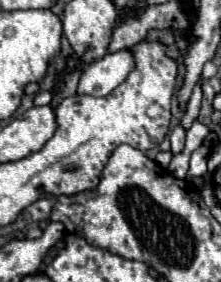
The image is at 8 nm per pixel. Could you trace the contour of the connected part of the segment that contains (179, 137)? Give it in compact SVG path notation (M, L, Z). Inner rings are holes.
M179 122L171 132L171 152L179 154L183 150L183 146L185 146L185 128Z

